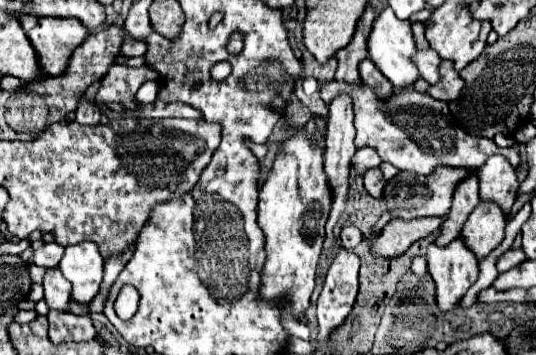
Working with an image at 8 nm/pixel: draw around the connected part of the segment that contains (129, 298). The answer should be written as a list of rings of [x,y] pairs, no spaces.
[[[125,285],[120,290],[114,303],[114,309],[122,320],[129,320],[136,313],[136,305],[139,303],[138,291],[131,285]]]

